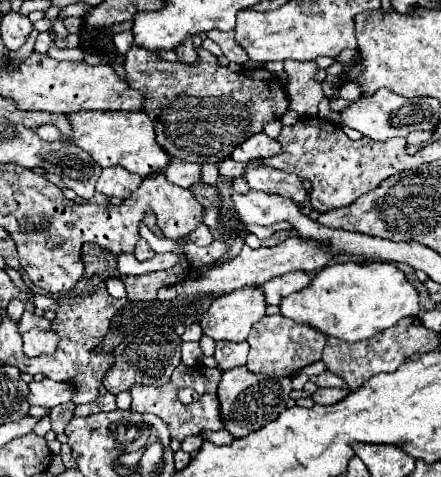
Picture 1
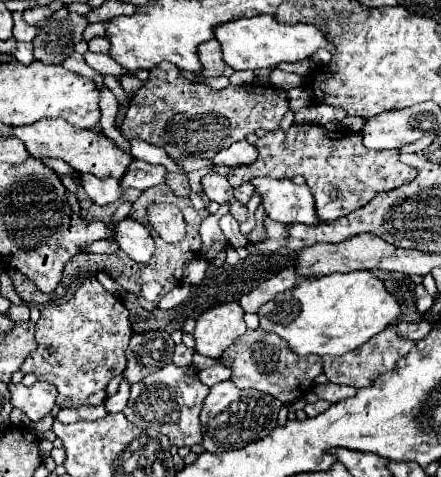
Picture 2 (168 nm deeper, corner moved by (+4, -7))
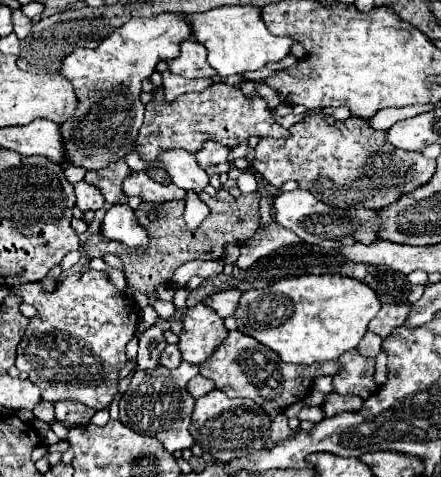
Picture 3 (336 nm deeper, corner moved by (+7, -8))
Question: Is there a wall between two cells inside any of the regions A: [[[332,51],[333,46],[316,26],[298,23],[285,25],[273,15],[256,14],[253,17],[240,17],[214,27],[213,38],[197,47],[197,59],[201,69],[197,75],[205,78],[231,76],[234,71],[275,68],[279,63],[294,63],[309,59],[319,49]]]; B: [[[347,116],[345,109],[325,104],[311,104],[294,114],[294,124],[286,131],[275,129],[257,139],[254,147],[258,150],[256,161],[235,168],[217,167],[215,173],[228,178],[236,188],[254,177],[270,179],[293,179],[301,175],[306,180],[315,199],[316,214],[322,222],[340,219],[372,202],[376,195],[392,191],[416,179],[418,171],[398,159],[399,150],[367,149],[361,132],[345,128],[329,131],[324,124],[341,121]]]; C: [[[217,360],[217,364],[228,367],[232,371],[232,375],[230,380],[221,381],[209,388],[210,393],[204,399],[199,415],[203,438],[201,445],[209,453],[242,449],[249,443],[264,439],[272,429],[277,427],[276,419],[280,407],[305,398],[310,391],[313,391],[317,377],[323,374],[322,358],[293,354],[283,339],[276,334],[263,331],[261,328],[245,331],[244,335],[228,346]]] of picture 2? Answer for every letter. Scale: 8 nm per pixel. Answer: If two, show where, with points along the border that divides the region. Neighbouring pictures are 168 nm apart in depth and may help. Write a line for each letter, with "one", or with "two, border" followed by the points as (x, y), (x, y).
A: two, border (213, 38), (219, 44), (221, 58), (233, 71)
B: two, border (294, 124), (309, 124), (323, 125)
C: two, border (230, 380), (241, 389), (251, 388), (259, 390), (277, 398), (283, 404)

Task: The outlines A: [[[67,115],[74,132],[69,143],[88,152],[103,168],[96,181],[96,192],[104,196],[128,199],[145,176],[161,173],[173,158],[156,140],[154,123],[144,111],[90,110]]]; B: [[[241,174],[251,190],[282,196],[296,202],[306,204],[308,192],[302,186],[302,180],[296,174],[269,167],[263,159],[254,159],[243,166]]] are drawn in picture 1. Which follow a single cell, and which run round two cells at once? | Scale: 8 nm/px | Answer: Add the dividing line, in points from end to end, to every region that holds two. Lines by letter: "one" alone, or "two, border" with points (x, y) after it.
A: two, border (103, 169), (119, 164), (142, 178)
B: one

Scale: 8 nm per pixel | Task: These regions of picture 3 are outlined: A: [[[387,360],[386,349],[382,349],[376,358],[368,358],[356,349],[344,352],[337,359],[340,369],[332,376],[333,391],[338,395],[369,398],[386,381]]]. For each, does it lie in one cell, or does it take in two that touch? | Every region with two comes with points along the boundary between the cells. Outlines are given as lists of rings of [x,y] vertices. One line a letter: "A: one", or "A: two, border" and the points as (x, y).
A: two, border (376, 358), (373, 378), (377, 387)

